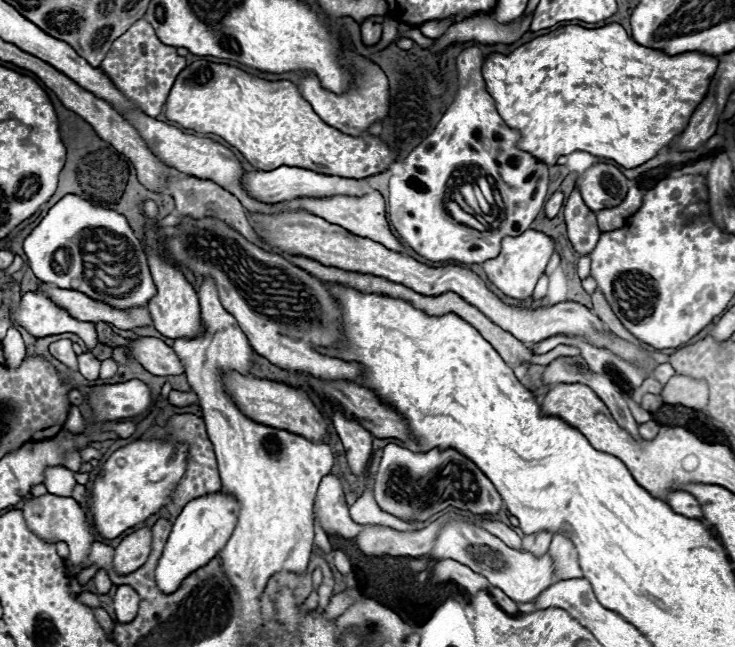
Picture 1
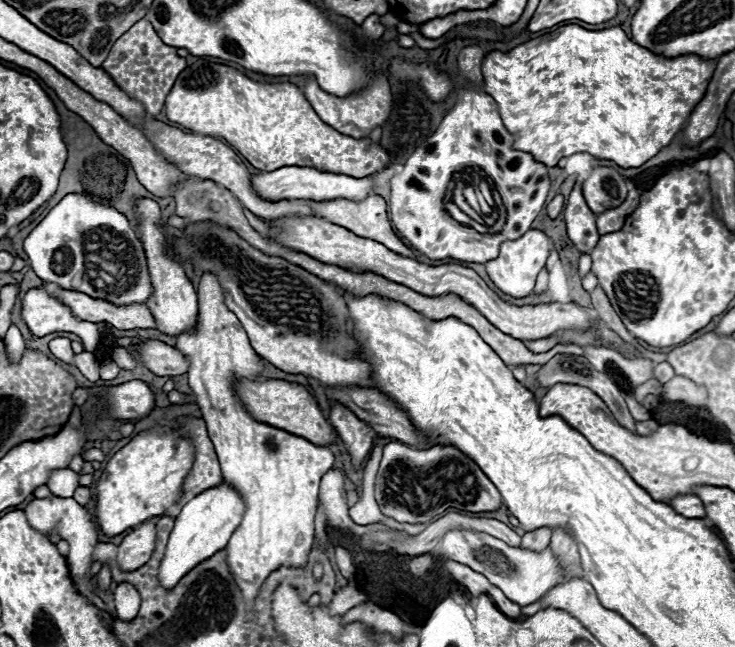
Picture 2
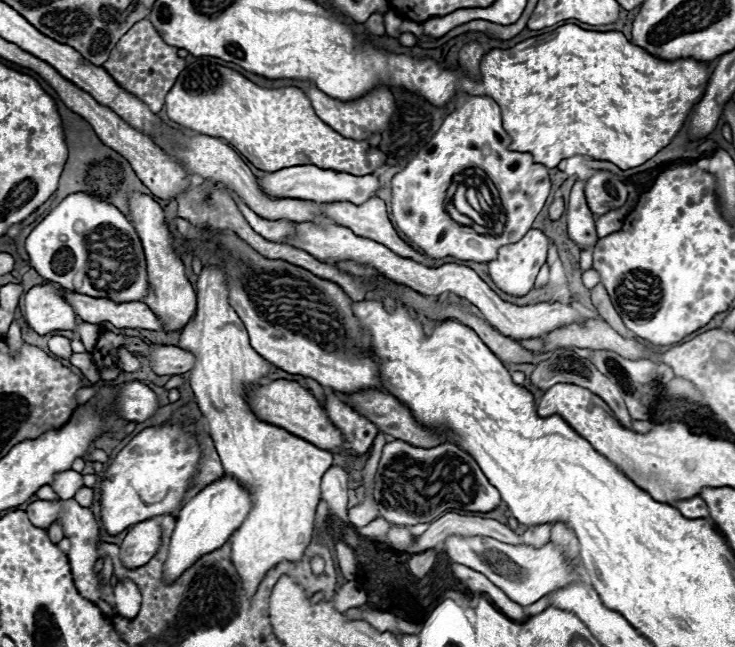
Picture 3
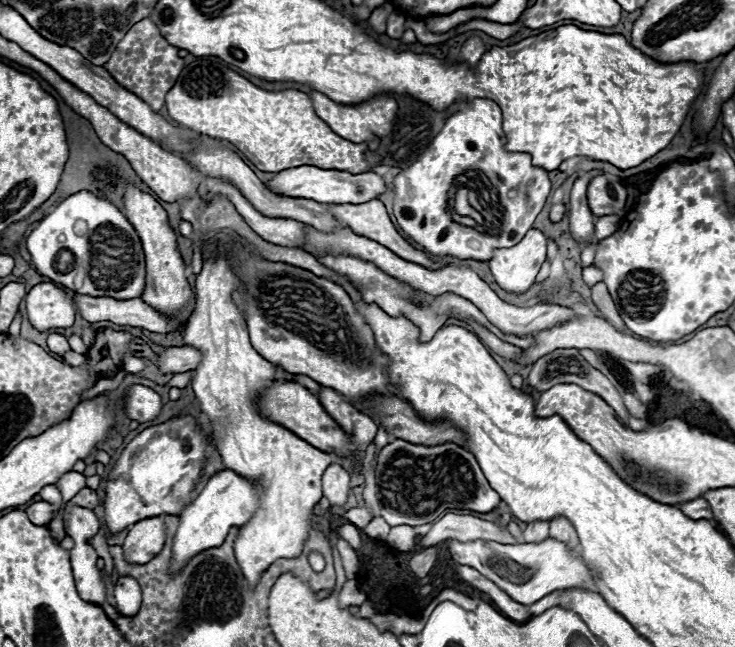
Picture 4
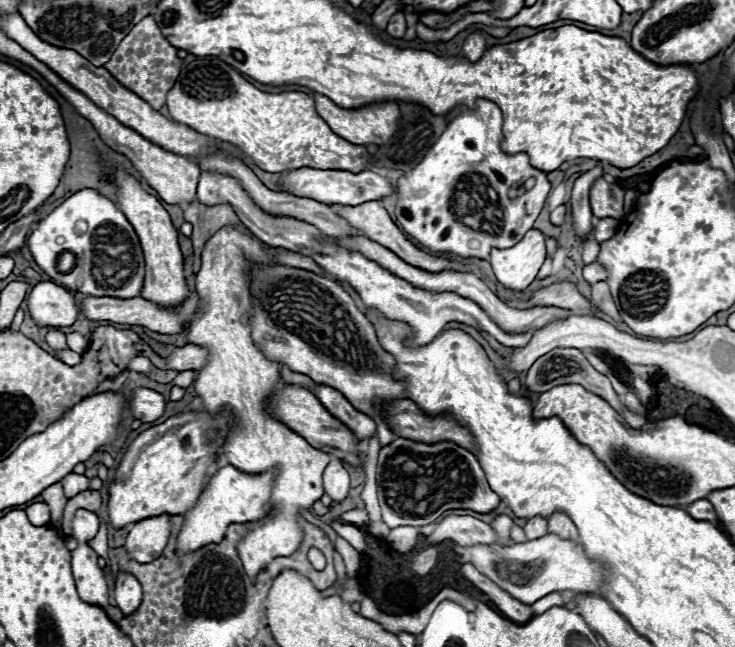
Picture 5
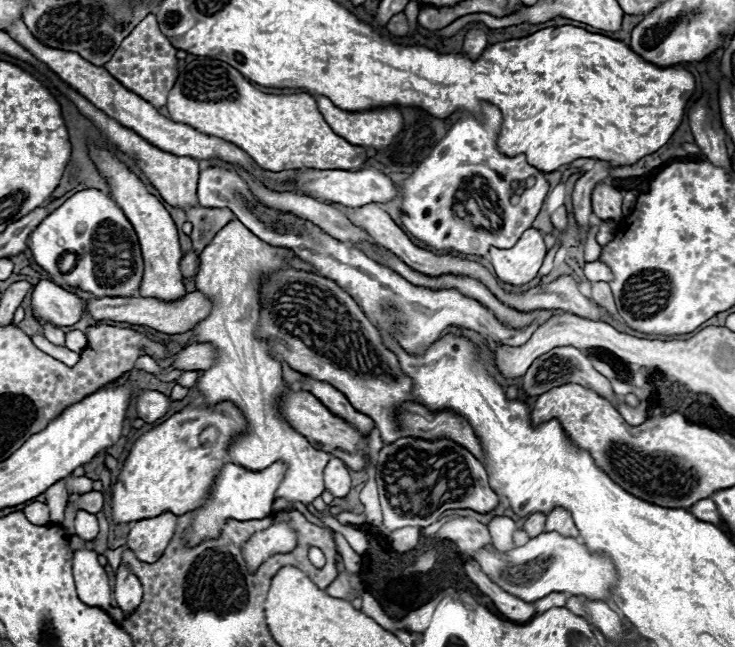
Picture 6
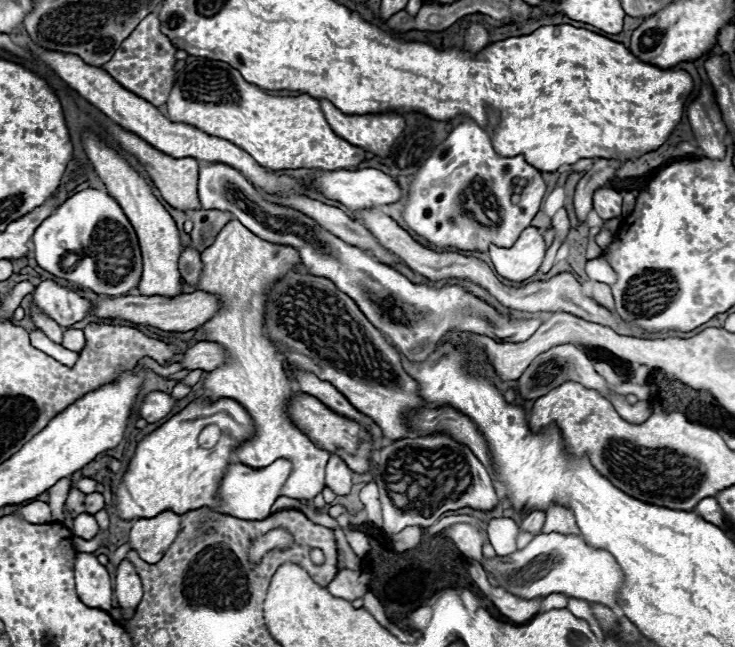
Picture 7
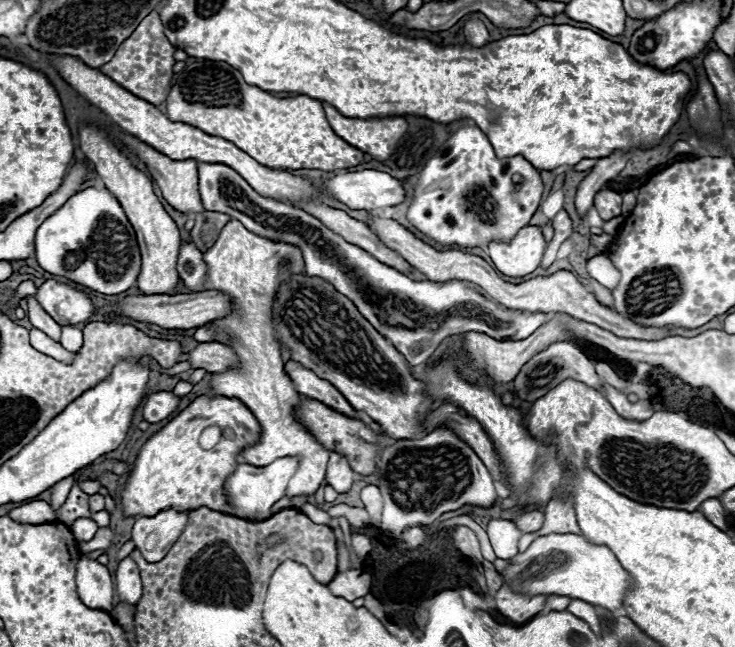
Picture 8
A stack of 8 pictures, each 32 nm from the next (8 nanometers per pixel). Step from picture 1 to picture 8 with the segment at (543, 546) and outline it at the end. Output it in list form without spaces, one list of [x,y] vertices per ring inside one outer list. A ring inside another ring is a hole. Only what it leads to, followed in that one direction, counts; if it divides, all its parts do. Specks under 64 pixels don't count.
[[[532,510],[532,512],[524,512],[516,518],[512,518],[514,524],[520,528],[520,532],[538,532],[542,528],[544,522],[544,514],[540,510]]]

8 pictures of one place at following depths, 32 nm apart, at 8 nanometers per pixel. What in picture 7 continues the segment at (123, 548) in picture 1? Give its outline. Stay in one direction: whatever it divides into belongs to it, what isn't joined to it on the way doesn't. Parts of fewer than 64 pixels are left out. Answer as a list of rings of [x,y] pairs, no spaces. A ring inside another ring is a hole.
[[[162,512],[154,518],[140,518],[130,530],[130,546],[138,556],[152,564],[164,556],[164,550],[172,544],[180,530],[180,514]]]

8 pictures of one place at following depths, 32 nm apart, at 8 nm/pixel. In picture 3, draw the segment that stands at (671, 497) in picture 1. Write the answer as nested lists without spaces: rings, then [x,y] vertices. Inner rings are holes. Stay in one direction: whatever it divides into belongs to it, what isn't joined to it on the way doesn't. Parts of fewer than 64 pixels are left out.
[[[700,496],[676,500],[674,506],[686,516],[686,518],[708,518],[708,508],[704,506],[704,500]]]

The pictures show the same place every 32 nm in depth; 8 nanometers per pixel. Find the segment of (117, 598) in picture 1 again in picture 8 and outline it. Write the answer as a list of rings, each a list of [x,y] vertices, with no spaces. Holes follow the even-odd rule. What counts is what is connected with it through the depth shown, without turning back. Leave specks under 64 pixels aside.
[[[124,558],[118,564],[118,572],[116,572],[116,592],[118,592],[120,602],[124,602],[128,606],[136,606],[138,600],[142,598],[140,572],[138,572],[138,566],[130,558]]]

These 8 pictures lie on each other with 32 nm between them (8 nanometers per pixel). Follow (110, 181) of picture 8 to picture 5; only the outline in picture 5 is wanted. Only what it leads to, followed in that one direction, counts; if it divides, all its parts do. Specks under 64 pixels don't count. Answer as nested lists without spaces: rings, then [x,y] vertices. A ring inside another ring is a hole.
[[[116,170],[116,186],[120,186],[120,194],[118,194],[120,208],[130,220],[130,224],[134,226],[144,250],[144,258],[146,258],[146,278],[144,278],[140,296],[162,308],[176,308],[184,304],[186,298],[190,296],[190,290],[184,278],[184,258],[178,246],[178,232],[172,226],[168,212],[152,194],[142,190],[140,182],[124,174],[122,170]]]

